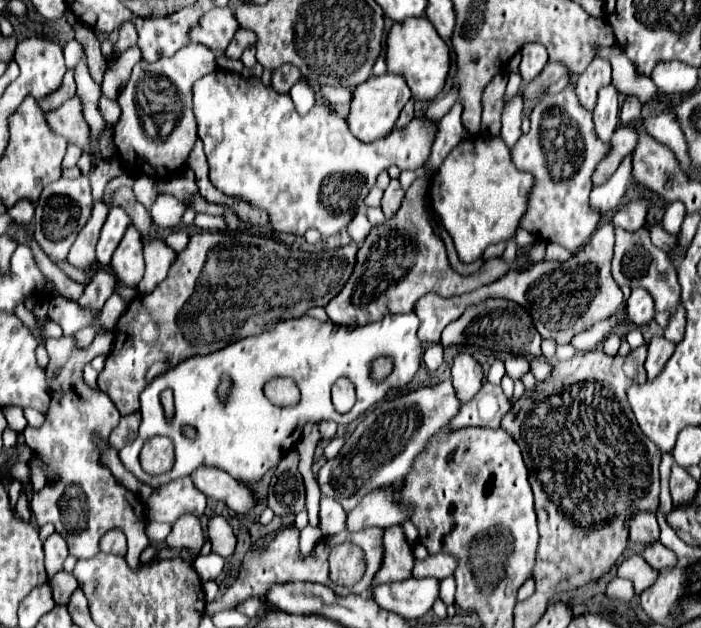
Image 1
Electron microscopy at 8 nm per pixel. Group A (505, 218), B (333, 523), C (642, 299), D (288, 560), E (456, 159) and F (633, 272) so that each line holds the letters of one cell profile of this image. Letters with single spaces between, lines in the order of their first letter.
A E
B
C
D
F

